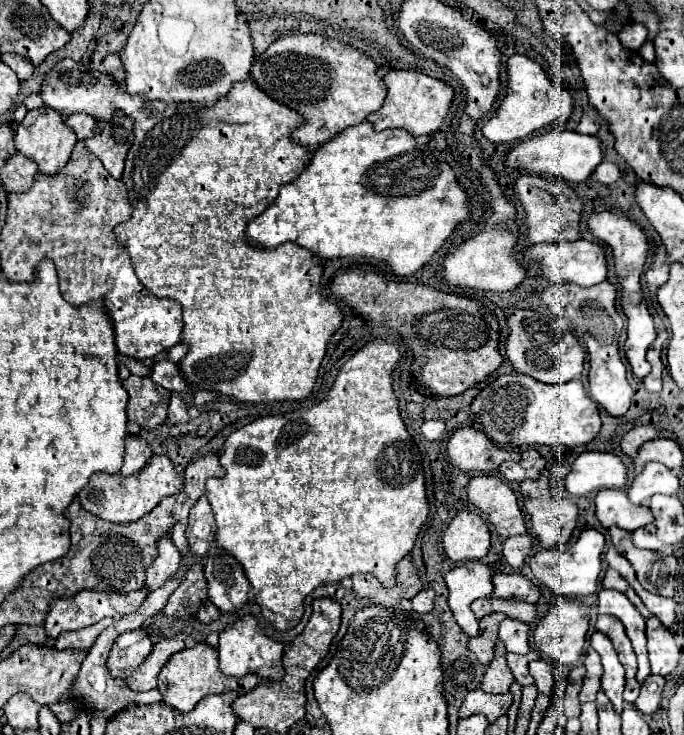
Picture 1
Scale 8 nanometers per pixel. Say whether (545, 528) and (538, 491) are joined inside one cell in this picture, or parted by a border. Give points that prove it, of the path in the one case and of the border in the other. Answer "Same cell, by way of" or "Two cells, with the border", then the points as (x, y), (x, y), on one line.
Same cell, by way of (551, 528)

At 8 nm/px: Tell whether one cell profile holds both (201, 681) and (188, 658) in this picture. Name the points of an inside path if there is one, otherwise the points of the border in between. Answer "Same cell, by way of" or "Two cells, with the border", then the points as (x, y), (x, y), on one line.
Same cell, by way of (196, 667)

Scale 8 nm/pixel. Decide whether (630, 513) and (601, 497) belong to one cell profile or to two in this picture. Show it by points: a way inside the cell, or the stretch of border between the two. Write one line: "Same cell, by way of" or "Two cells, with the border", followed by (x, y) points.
Same cell, by way of (619, 509)

